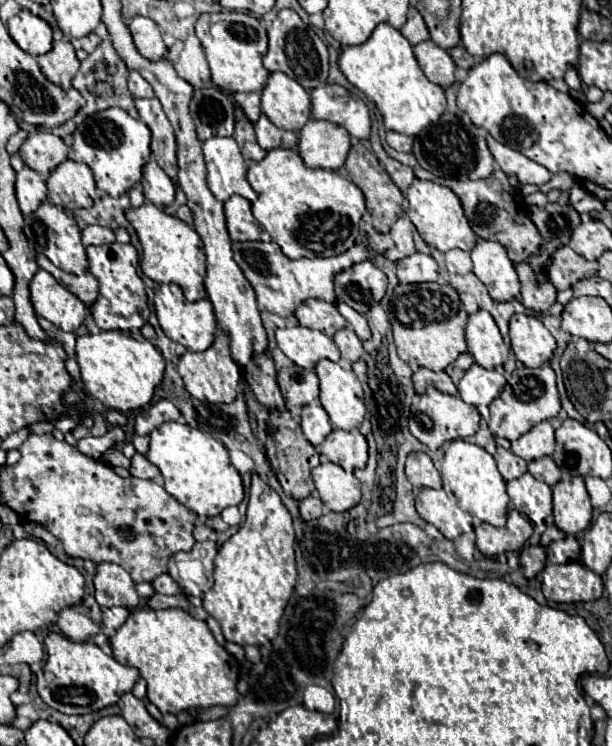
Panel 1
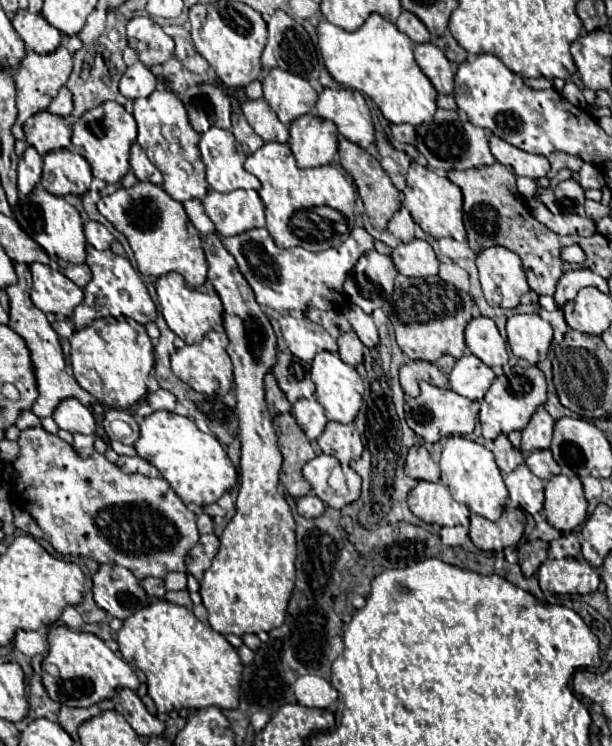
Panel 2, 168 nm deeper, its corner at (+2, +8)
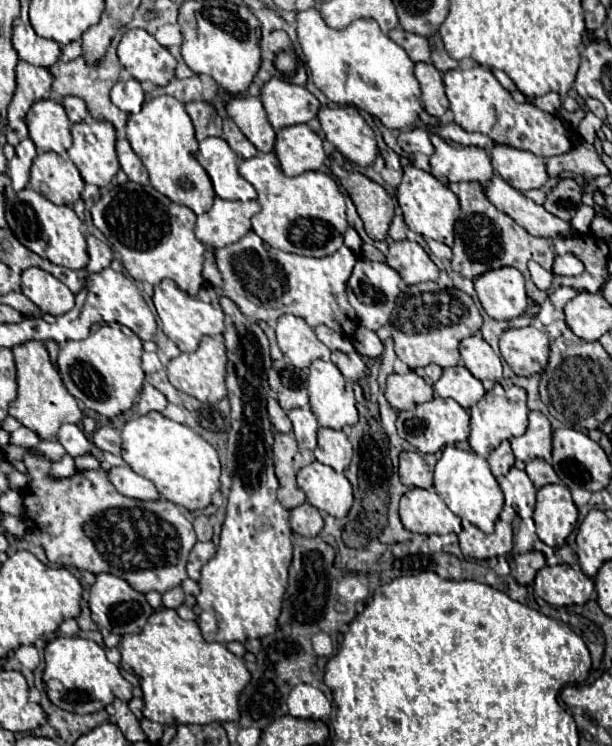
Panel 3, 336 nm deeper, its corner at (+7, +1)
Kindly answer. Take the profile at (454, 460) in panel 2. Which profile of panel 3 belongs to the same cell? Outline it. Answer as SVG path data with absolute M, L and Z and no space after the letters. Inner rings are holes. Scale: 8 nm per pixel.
M446 446L434 468L434 488L456 516L470 520L482 532L494 532L494 524L504 506L504 496L496 478L490 472L488 462L482 456L478 456L476 452L460 450L456 446Z

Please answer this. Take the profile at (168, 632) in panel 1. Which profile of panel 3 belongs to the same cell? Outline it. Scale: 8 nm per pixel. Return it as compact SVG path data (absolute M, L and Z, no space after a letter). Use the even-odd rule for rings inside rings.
M160 608L150 618L148 624L138 634L122 636L118 644L122 662L120 666L128 672L134 672L142 686L144 716L158 724L208 724L208 722L228 722L238 720L238 698L242 688L250 682L250 672L244 666L242 658L236 658L224 644L206 642L200 634L200 628L192 620L182 620L176 610Z

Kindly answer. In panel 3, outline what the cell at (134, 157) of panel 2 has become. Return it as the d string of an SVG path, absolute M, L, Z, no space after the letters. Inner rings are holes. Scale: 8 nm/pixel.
M118 138L116 152L118 152L120 168L126 172L126 176L136 184L148 184L148 170L144 168L140 158L134 154L134 150L126 138Z

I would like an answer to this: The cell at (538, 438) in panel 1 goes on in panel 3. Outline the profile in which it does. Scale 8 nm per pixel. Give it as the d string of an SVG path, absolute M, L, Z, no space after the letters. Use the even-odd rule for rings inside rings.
M530 412L530 424L528 430L510 440L514 456L522 462L542 458L548 460L552 458L552 426L548 418L542 412Z

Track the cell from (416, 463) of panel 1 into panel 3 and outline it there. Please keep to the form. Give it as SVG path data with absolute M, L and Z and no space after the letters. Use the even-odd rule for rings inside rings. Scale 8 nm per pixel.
M418 452L400 454L400 482L408 488L432 488L432 472Z

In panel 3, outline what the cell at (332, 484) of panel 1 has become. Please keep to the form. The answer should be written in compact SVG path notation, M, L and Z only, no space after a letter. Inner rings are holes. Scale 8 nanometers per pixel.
M318 460L312 462L312 464L308 464L308 466L304 466L304 468L300 468L298 470L298 486L306 492L306 496L308 496L308 502L312 504L312 506L316 506L320 512L326 512L326 514L330 514L330 516L336 516L336 518L344 518L346 514L348 514L348 510L350 510L350 506L352 506L352 486L350 486L350 482L348 482L348 478L344 476L344 474L338 474L334 468L330 468L330 466L326 466L326 464L320 464Z

